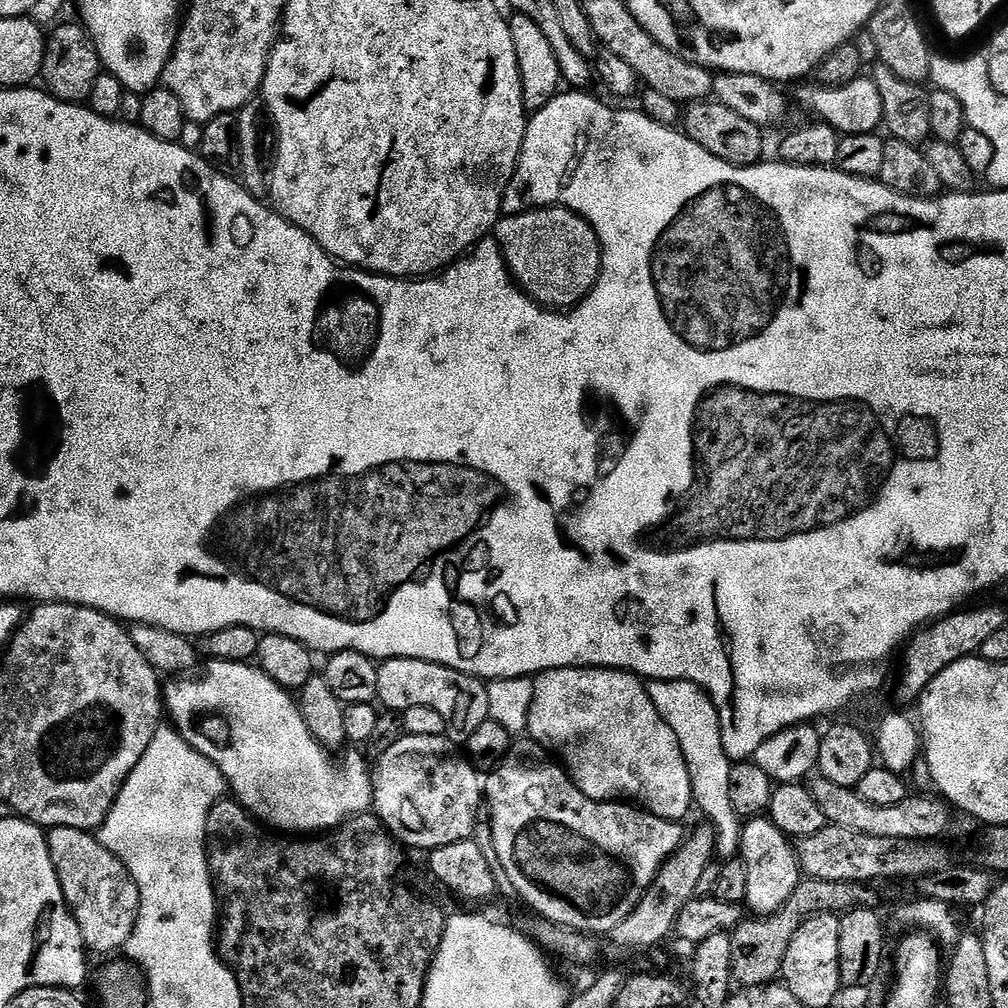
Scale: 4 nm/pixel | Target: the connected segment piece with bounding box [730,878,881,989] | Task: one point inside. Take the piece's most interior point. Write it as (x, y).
(759, 945)

